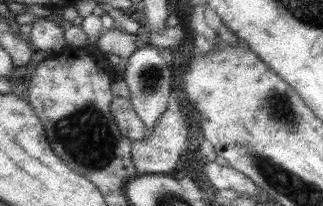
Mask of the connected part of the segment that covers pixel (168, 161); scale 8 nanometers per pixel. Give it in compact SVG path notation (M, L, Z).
M171 105L168 112L164 112L156 126L152 128L152 134L147 135L142 141L133 142L132 163L135 165L136 175L140 174L172 174L179 161L180 155L188 149L188 123L175 105Z

